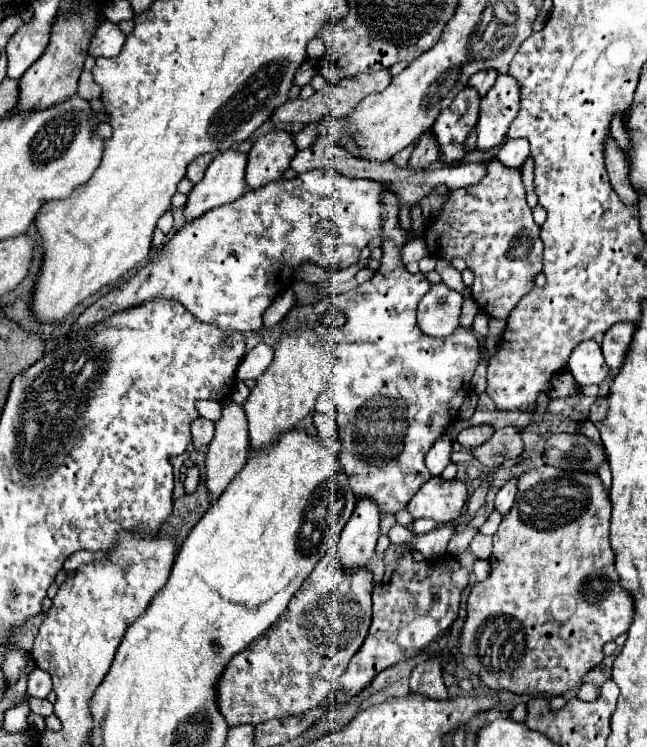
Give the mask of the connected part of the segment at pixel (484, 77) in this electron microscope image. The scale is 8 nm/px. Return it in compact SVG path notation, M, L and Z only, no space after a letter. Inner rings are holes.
M478 71L476 75L470 77L468 85L472 85L472 89L476 89L480 97L484 97L488 93L488 89L494 85L496 77L498 77L496 71Z

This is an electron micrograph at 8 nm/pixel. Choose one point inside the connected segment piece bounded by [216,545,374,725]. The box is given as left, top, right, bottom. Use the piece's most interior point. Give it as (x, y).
(295, 666)

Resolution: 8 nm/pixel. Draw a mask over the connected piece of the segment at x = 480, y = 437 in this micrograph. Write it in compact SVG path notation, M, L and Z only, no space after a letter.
M478 425L478 427L466 427L458 433L456 441L464 447L464 449L472 449L472 447L478 447L482 443L486 443L494 433L494 427L492 425Z

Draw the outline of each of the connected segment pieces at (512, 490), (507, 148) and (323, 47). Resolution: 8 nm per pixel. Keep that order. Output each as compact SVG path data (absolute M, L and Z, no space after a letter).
M516 479L508 481L508 483L498 491L498 495L496 495L496 503L494 503L496 511L498 511L500 515L506 515L506 513L512 509L514 497L516 497Z
M510 139L498 151L500 163L504 163L504 167L516 167L518 171L522 171L522 165L526 163L528 155L530 155L528 139Z
M320 37L312 39L307 45L307 57L310 57L311 60L319 60L322 58L322 55L328 51L328 43Z

